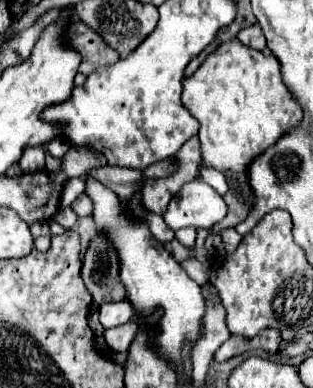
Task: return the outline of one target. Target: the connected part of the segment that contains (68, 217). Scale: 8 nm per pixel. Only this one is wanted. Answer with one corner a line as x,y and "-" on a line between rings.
66,207
66,209
60,209
54,217
52,217
52,221
56,221
56,223
60,223
64,229
72,229
74,227
74,223
76,223
76,213
70,209
70,207

